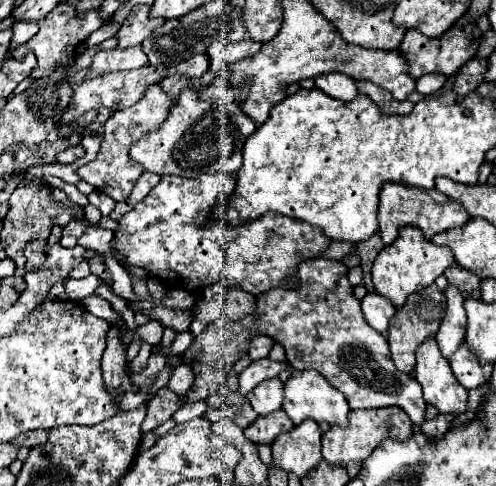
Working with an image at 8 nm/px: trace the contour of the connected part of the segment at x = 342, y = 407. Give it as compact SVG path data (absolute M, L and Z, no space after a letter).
M306 369L306 371L294 371L290 379L284 383L284 403L282 409L288 413L294 425L300 425L304 419L314 419L316 423L330 423L330 425L348 425L348 413L350 407L344 399L344 395L332 387L318 371Z

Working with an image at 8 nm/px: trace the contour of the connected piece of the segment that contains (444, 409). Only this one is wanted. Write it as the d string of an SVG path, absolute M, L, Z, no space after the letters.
M428 337L416 351L414 377L422 385L424 399L440 413L464 413L468 391L456 383L448 359L442 357L434 337Z

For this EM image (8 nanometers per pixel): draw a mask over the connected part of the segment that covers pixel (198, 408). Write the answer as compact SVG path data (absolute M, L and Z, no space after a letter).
M203 400L185 403L172 416L172 419L175 421L176 424L181 424L194 418L201 417L205 413L206 408L207 404Z

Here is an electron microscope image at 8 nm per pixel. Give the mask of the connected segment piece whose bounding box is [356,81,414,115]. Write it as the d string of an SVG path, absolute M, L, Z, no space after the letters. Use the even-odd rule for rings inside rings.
M356 81L356 87L360 93L368 95L374 103L378 103L378 107L382 107L384 113L400 113L400 115L408 115L412 109L414 109L414 103L412 101L396 101L390 91L382 89L382 87L376 87L374 83L370 81Z

